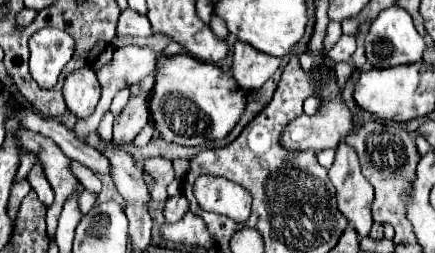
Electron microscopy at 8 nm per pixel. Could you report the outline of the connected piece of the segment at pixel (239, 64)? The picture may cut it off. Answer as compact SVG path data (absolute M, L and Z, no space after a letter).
M236 42L234 44L234 62L232 62L232 76L244 92L254 92L262 88L262 84L278 70L280 58L270 58L248 44Z

